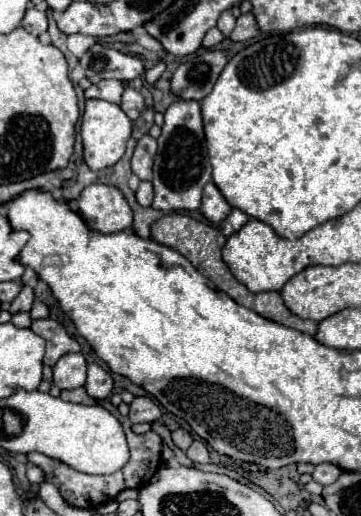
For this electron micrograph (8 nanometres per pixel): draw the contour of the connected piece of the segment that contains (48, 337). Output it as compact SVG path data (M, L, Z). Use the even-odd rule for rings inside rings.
M51 318L33 320L31 330L47 342L47 350L43 358L43 364L47 366L53 366L63 354L79 352L79 344L67 334L67 330L57 320L51 320Z

